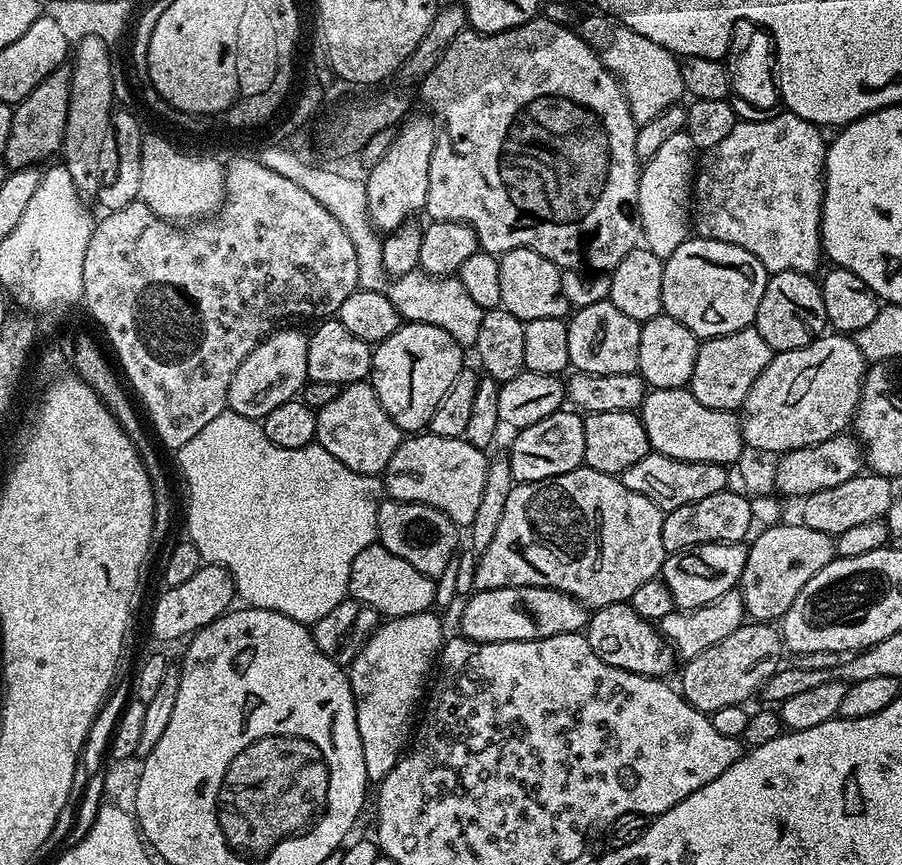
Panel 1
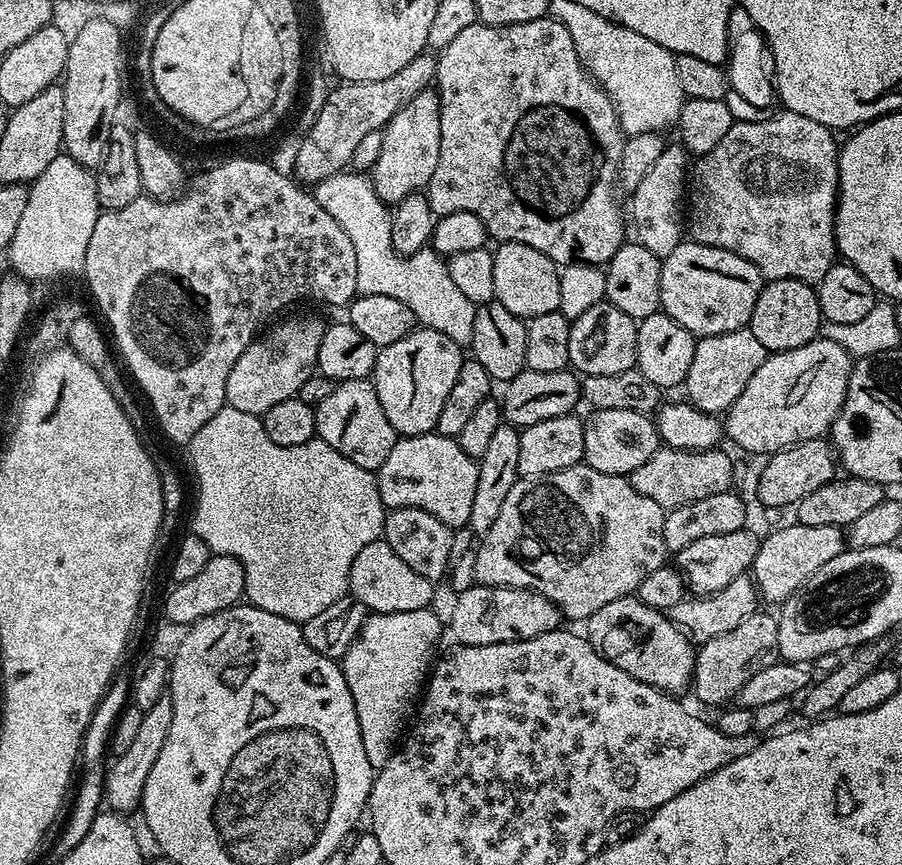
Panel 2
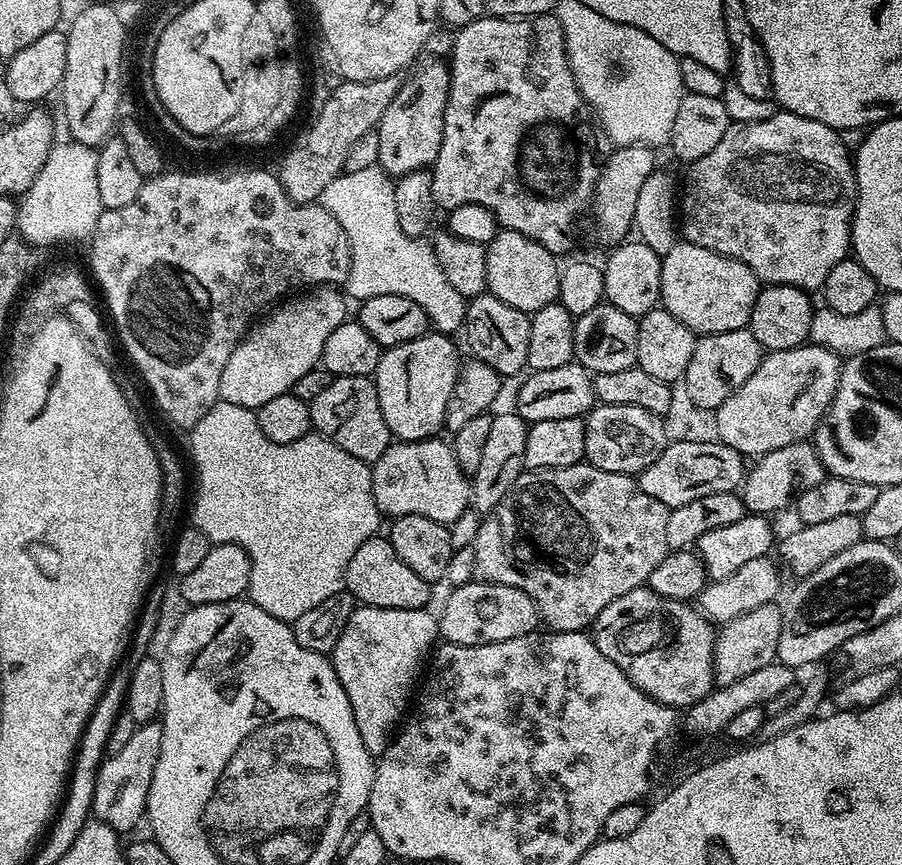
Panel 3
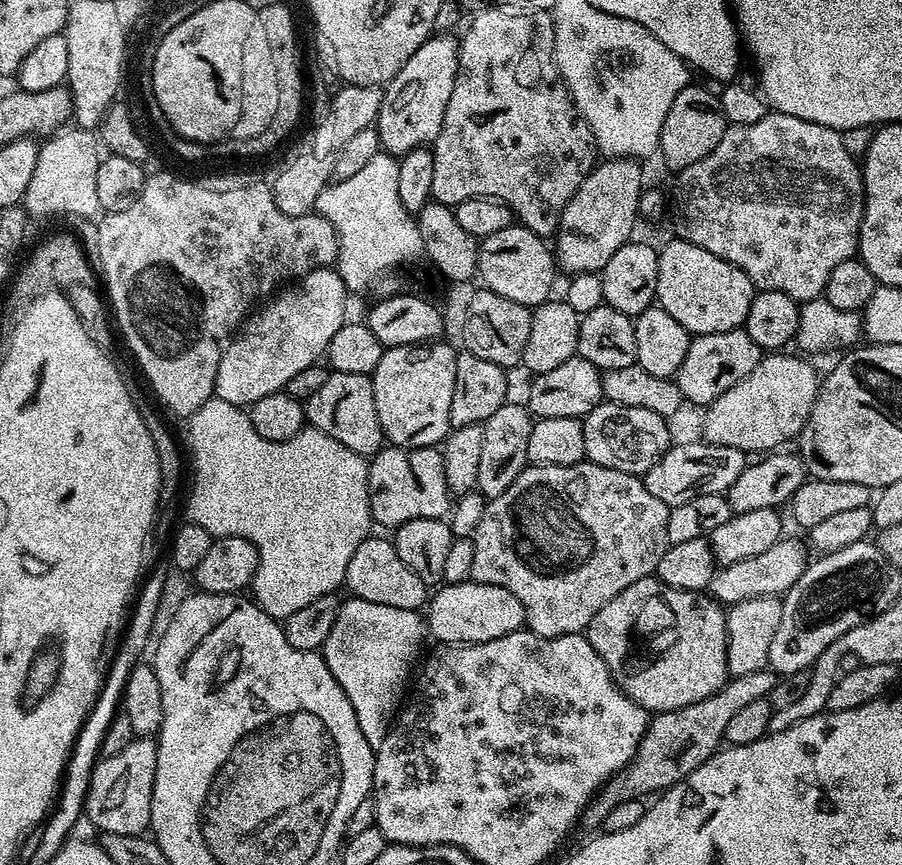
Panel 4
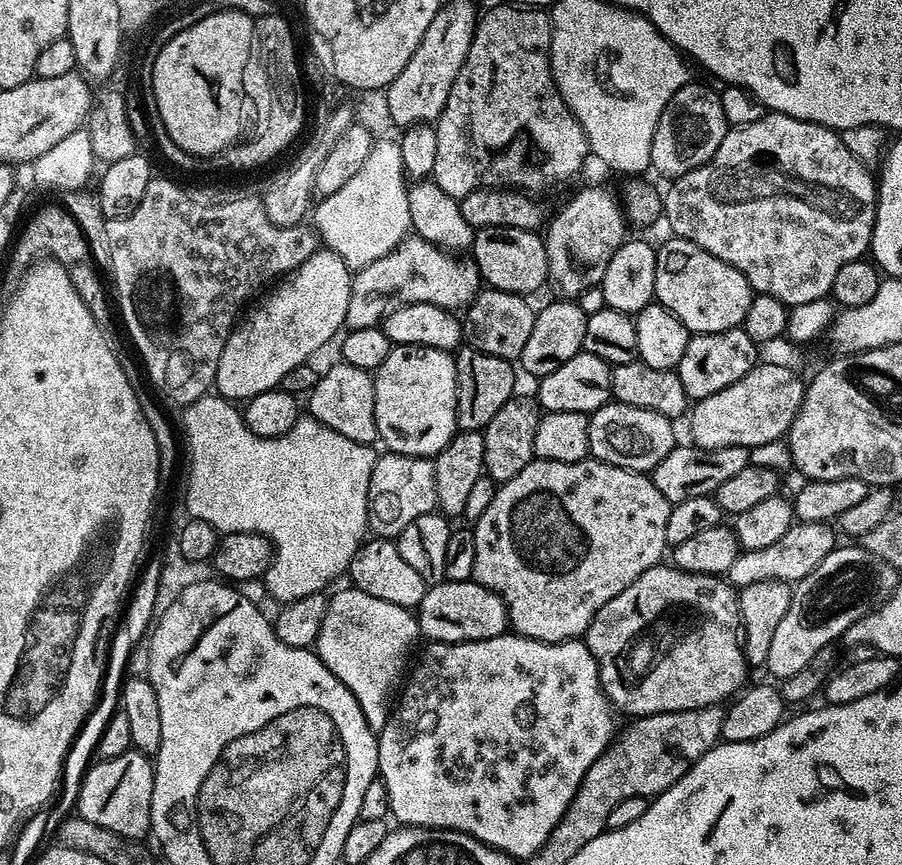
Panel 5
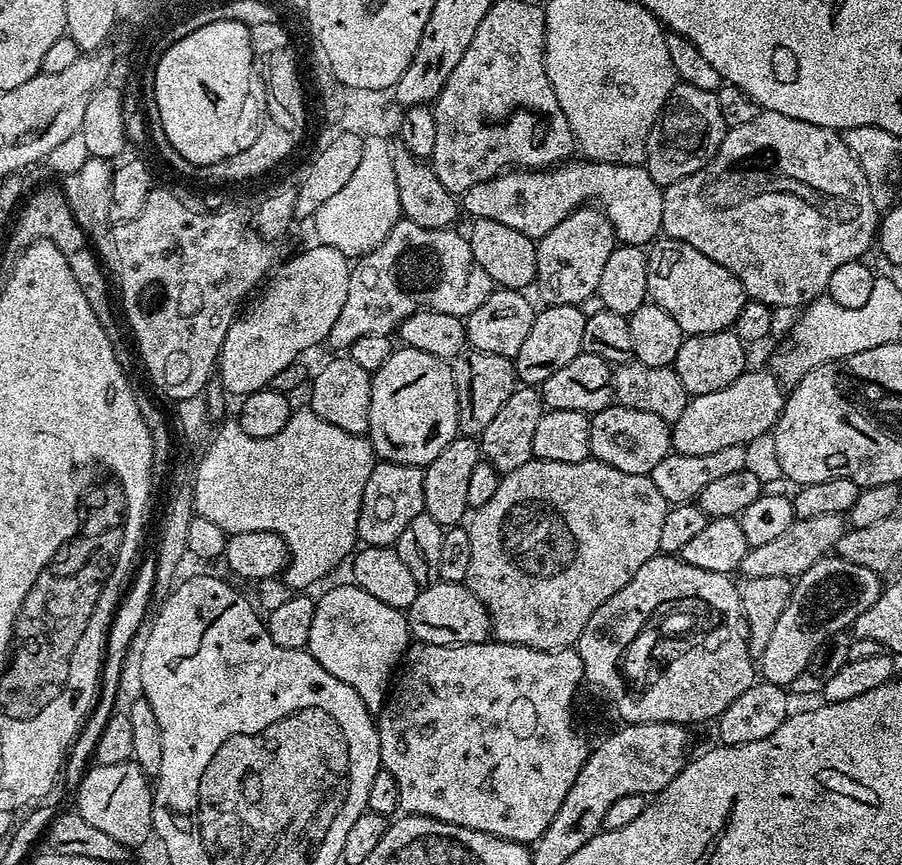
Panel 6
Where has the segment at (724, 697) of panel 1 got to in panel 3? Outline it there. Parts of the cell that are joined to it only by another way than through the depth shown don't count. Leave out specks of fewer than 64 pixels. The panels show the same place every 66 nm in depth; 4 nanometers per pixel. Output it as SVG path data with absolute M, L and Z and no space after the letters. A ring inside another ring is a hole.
M775 603L763 604L755 610L738 614L729 624L716 632L716 645L712 647L712 679L723 686L739 682L746 674L770 666L776 660L778 634L782 634L783 611Z

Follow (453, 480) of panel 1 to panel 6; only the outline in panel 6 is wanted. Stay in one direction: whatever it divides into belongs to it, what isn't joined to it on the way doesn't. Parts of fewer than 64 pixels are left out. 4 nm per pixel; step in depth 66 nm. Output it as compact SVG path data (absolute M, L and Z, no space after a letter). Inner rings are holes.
M377 462L372 466L370 478L366 478L366 490L362 494L362 506L358 514L357 537L365 545L382 548L395 545L398 534L410 526L413 518L424 509L423 478L424 468L405 464Z

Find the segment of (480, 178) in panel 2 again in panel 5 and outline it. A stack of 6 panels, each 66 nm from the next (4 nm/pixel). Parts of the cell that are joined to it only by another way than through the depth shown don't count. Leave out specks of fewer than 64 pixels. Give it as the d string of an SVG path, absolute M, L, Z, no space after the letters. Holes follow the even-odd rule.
M517 6L517 8L492 8L488 13L481 15L479 17L478 23L476 25L476 33L474 38L470 42L470 50L466 54L466 62L462 66L462 70L458 70L458 78L454 78L454 86L450 86L450 98L446 98L446 106L442 110L440 117L434 121L434 127L436 130L436 137L438 138L438 155L434 157L434 170L432 171L431 179L440 187L442 190L446 190L446 194L455 196L457 198L470 194L471 192L476 192L479 188L498 188L501 186L511 186L516 190L523 190L528 194L536 194L532 192L544 192L547 188L556 188L559 184L564 184L567 180L572 180L580 172L580 167L584 164L584 159L589 159L590 153L588 151L588 139L586 134L582 130L582 126L574 118L574 114L566 106L564 99L560 97L560 92L556 88L556 83L552 77L552 66L548 62L548 51L550 50L550 38L552 37L552 21L550 19L549 13L547 11L538 8L526 8L523 6Z

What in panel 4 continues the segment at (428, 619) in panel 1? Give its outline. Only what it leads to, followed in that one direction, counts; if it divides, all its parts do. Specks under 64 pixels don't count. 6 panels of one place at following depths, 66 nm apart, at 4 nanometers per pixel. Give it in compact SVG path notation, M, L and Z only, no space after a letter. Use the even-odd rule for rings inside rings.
M348 598L348 601L345 599L341 603L334 618L334 626L330 626L330 634L322 649L324 661L330 674L334 674L338 686L342 686L346 698L350 698L350 706L354 706L354 718L358 718L358 730L362 730L362 736L373 750L382 746L382 738L386 738L388 729L393 727L398 709L406 696L406 685L417 667L418 657L421 655L420 647L424 640L426 641L426 620L419 611L378 606L378 602L355 598Z

